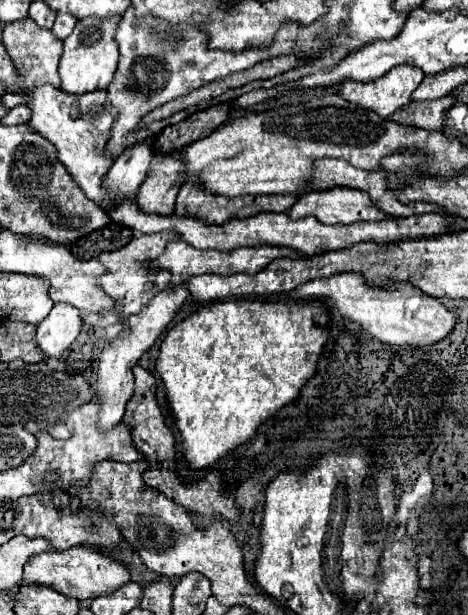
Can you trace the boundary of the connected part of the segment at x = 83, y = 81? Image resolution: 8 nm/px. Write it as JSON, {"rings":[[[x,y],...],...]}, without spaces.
{"rings":[[[113,16],[107,20],[85,18],[85,20],[77,22],[71,36],[63,40],[63,54],[59,60],[59,78],[61,78],[63,92],[87,94],[87,92],[109,86],[113,72],[117,68],[117,58],[119,58],[117,44],[113,40],[117,24],[119,24],[119,16]]]}

